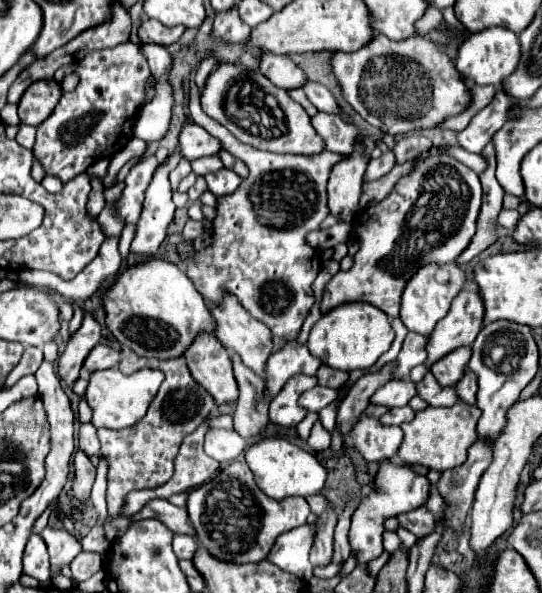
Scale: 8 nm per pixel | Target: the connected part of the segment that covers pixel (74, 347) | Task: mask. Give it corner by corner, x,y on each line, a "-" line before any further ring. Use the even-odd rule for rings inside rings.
86,312
82,326
68,338
62,354
58,356
58,376
68,386
76,382
84,358
100,342
100,336
102,336
102,326
94,320
90,312

